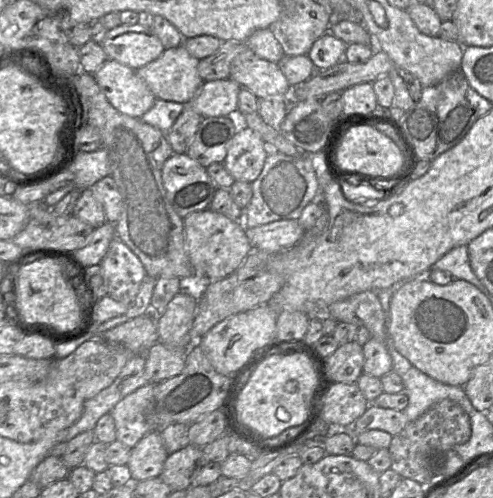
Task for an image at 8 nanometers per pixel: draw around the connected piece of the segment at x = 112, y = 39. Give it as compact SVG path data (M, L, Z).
M139 23L121 24L108 30L100 45L108 59L135 71L156 60L165 51L152 29Z

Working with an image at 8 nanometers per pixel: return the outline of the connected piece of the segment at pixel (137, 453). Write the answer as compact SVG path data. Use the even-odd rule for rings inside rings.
M151 431L131 449L128 468L133 482L157 478L169 456L160 431Z

